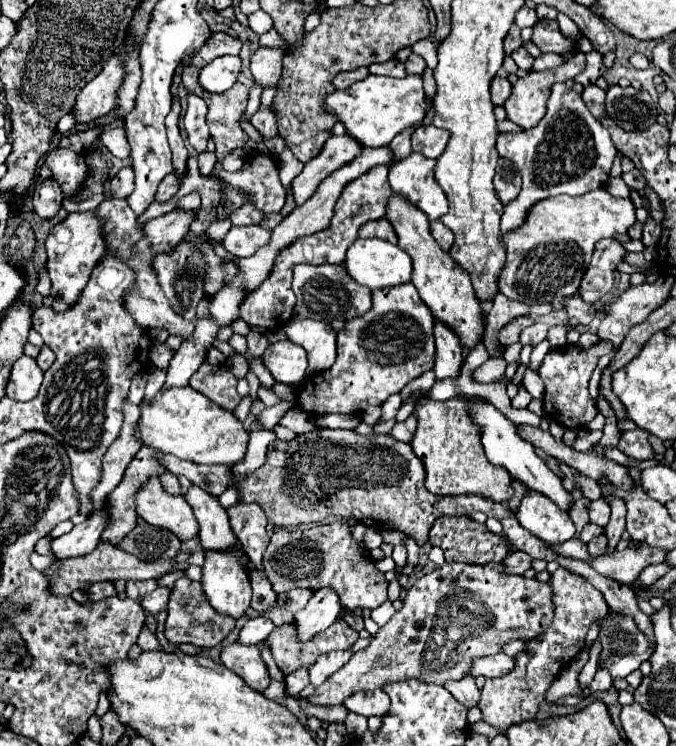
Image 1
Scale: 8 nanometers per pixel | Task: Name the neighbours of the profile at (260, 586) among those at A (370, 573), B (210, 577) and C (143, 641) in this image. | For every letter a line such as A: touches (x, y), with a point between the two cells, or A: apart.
A: touches (269, 582)
B: touches (251, 584)
C: apart

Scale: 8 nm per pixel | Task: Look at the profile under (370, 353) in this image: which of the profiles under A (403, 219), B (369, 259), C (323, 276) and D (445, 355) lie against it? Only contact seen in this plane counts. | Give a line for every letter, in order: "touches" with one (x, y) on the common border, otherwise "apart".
A: touches (423, 300)
B: touches (390, 286)
C: touches (367, 311)
D: touches (435, 344)

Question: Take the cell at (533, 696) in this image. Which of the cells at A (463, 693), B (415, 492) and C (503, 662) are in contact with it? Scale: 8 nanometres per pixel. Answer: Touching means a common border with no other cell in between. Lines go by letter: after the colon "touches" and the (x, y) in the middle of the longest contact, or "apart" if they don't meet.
A: touches (480, 697)
B: touches (589, 583)
C: touches (504, 674)

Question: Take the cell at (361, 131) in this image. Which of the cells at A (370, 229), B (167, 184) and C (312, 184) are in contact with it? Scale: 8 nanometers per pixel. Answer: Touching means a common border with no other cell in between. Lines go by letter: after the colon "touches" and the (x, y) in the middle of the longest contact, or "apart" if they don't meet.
A: apart
B: apart
C: touches (355, 140)

